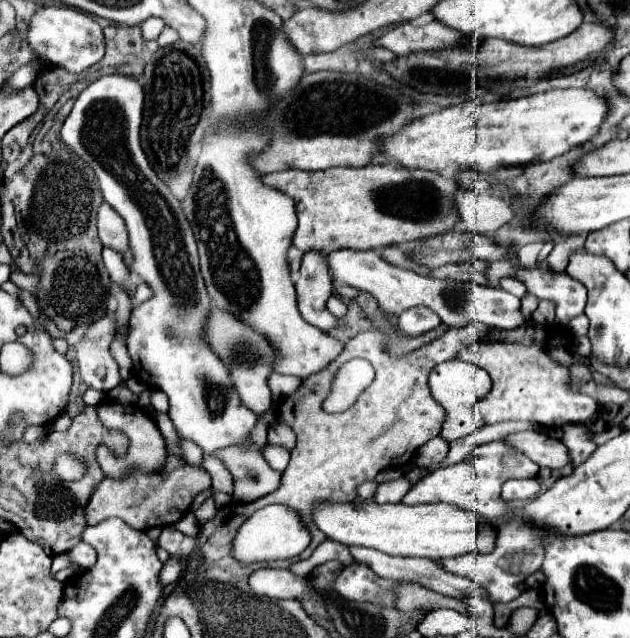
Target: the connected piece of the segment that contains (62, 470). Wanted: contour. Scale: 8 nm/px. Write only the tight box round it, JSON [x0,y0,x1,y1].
[55,455,85,481]

